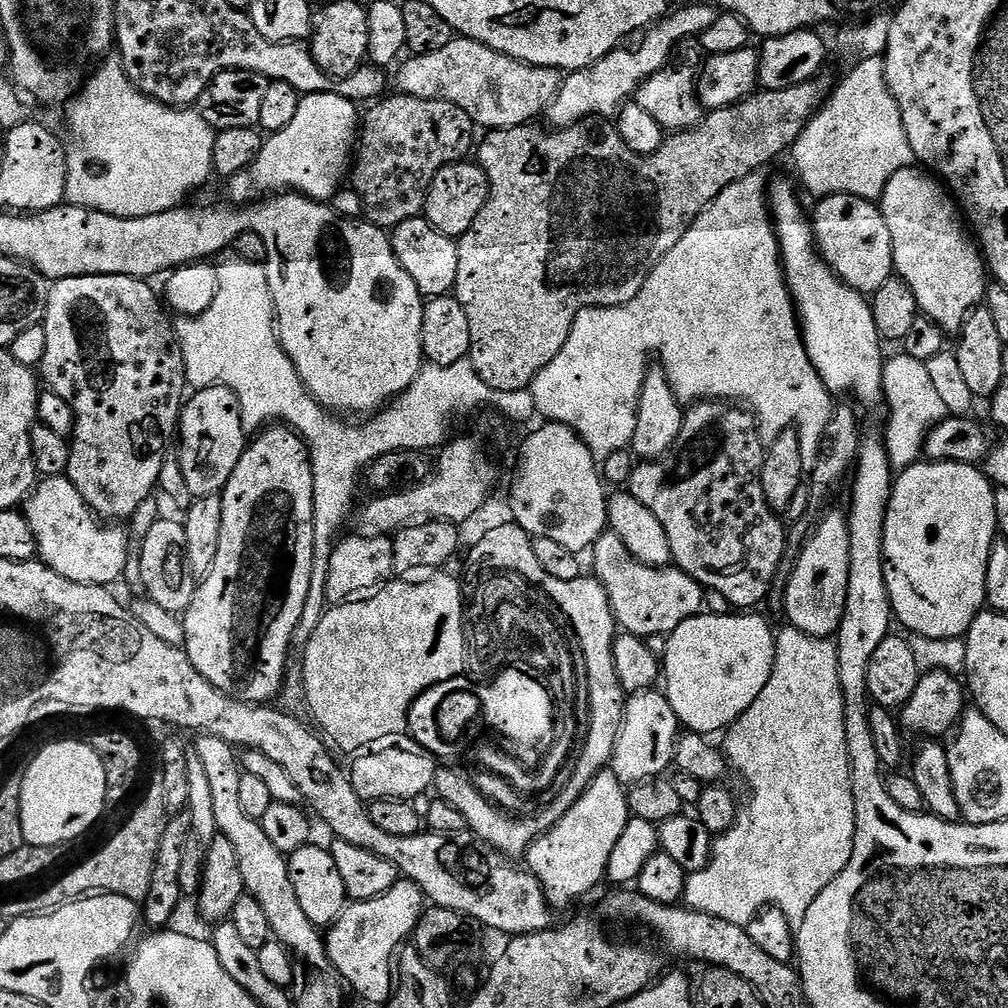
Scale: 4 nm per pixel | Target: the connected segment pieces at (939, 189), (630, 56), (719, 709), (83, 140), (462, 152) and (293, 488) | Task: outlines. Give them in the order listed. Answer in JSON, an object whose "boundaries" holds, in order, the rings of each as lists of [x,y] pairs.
{"boundaries":[[[[913,166],[898,170],[898,174],[894,174],[890,182],[886,182],[886,190],[878,201],[878,207],[886,218],[886,226],[890,229],[895,275],[906,281],[910,290],[914,290],[914,298],[927,319],[933,320],[946,334],[959,333],[968,315],[981,307],[985,299],[986,265],[977,241],[952,193],[935,175]]],[[[715,3],[688,4],[677,7],[668,13],[663,20],[651,25],[643,33],[640,45],[636,52],[629,46],[615,48],[606,58],[594,62],[594,66],[583,68],[577,72],[563,77],[560,93],[554,98],[546,113],[553,129],[569,128],[571,124],[591,121],[593,118],[612,118],[616,113],[635,97],[640,84],[646,82],[658,70],[669,67],[672,51],[679,46],[683,40],[699,38],[703,32],[714,26],[718,9]]],[[[756,614],[692,616],[668,636],[666,654],[662,657],[662,688],[674,714],[687,731],[723,733],[754,706],[754,698],[758,698],[766,682],[770,682],[770,674],[776,665],[776,632],[762,617],[752,615]]],[[[105,59],[85,79],[84,87],[72,97],[66,111],[68,132],[72,135],[68,173],[64,176],[63,199],[67,203],[123,220],[146,218],[150,214],[162,214],[169,212],[171,208],[181,207],[187,201],[184,199],[195,188],[200,188],[208,179],[213,179],[212,163],[216,141],[214,129],[191,107],[167,108],[142,94],[124,73],[124,65],[119,59]]],[[[391,94],[385,95],[383,98],[377,99],[375,103],[371,105],[372,108],[367,113],[366,111],[362,116],[362,123],[358,129],[358,151],[354,156],[354,163],[350,168],[350,187],[358,194],[358,198],[362,198],[362,206],[364,207],[363,219],[368,223],[383,228],[385,230],[391,230],[397,228],[402,222],[406,222],[410,218],[421,215],[424,210],[424,203],[428,197],[428,191],[430,190],[430,182],[434,182],[434,174],[438,174],[438,170],[442,170],[448,164],[459,164],[469,159],[468,151],[473,151],[474,140],[472,144],[472,135],[478,132],[477,125],[472,123],[470,114],[466,114],[466,110],[462,110],[458,106],[454,106],[450,102],[445,100],[427,100],[426,98],[414,98],[413,96],[405,96],[403,94]]],[[[269,426],[255,437],[256,440],[245,447],[242,458],[238,458],[238,466],[234,466],[234,474],[230,474],[230,482],[226,482],[224,491],[220,496],[222,502],[222,538],[218,542],[218,558],[214,558],[214,566],[207,576],[199,581],[194,598],[190,606],[182,613],[185,630],[183,649],[188,653],[190,662],[206,682],[213,684],[219,692],[234,697],[244,704],[267,705],[279,697],[284,678],[288,671],[290,657],[288,651],[294,648],[296,627],[302,618],[302,610],[306,610],[306,594],[310,594],[310,578],[314,570],[314,510],[316,509],[316,491],[314,490],[314,474],[310,449],[291,428],[287,426]]]]}

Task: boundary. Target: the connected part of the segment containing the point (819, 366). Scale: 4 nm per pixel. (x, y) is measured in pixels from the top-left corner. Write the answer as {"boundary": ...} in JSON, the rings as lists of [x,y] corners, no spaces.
{"boundary":[[[776,180],[773,184],[771,181],[770,211],[780,243],[784,277],[792,291],[792,303],[796,306],[810,362],[829,392],[849,392],[853,401],[858,400],[868,408],[881,407],[886,353],[880,349],[882,341],[874,326],[872,305],[865,293],[854,291],[821,256],[811,219],[804,217],[804,208],[800,205],[801,193],[793,184],[788,180]]]}

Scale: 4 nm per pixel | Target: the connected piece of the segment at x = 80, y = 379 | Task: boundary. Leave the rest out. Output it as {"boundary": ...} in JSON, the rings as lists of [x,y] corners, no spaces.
{"boundary":[[[75,276],[74,278],[62,278],[49,287],[48,305],[44,311],[43,326],[46,330],[46,354],[42,354],[42,362],[38,372],[43,383],[51,391],[58,393],[62,398],[66,398],[66,402],[70,402],[70,406],[76,415],[76,430],[70,440],[72,453],[70,454],[70,466],[66,475],[70,482],[74,482],[78,494],[82,494],[82,498],[88,503],[89,508],[104,522],[131,521],[134,510],[138,510],[138,506],[142,506],[142,502],[146,502],[157,491],[162,466],[169,455],[168,443],[171,440],[173,443],[174,437],[177,435],[180,410],[183,408],[186,399],[186,391],[184,392],[184,388],[186,389],[184,355],[180,349],[180,337],[176,335],[173,321],[168,321],[169,313],[162,303],[157,289],[155,292],[148,284],[151,283],[147,279],[138,276]]]}

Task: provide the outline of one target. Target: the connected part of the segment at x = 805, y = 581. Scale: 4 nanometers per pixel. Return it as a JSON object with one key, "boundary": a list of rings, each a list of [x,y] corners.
{"boundary":[[[829,511],[808,537],[786,583],[784,612],[788,615],[787,623],[811,636],[835,637],[846,606],[850,582],[850,530],[847,515],[836,511]]]}

